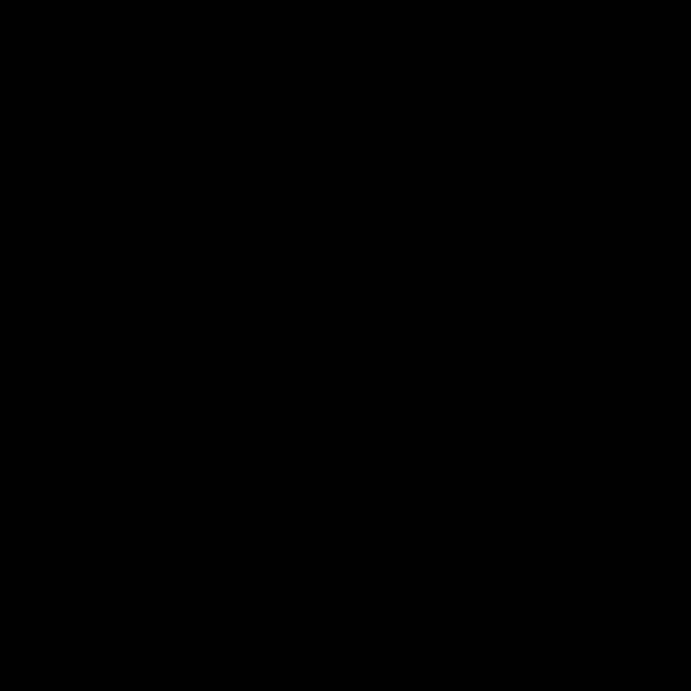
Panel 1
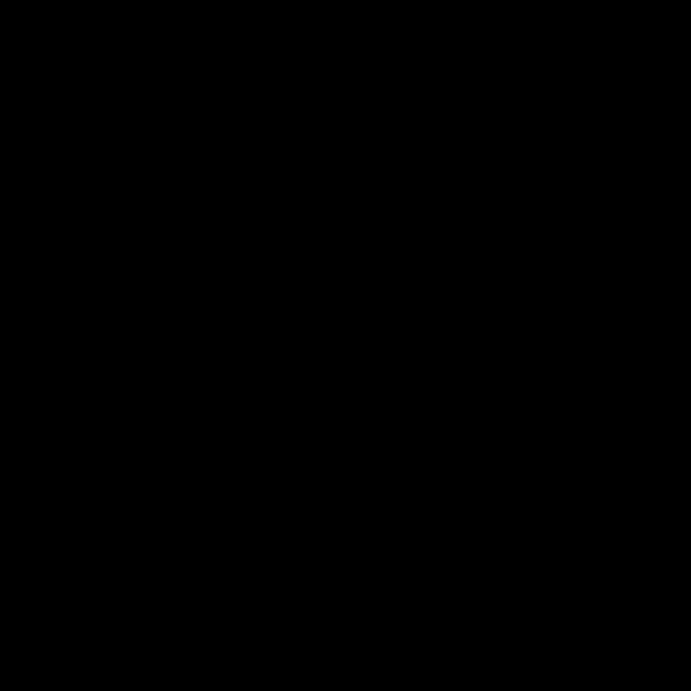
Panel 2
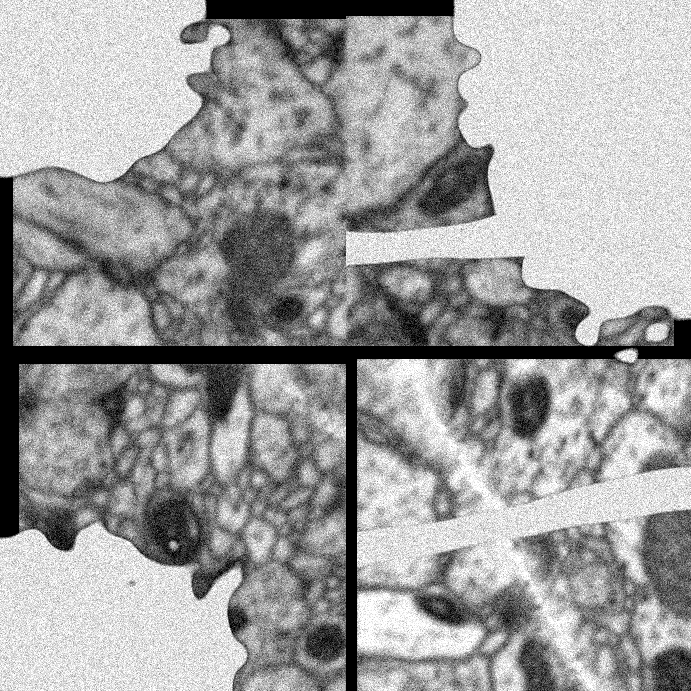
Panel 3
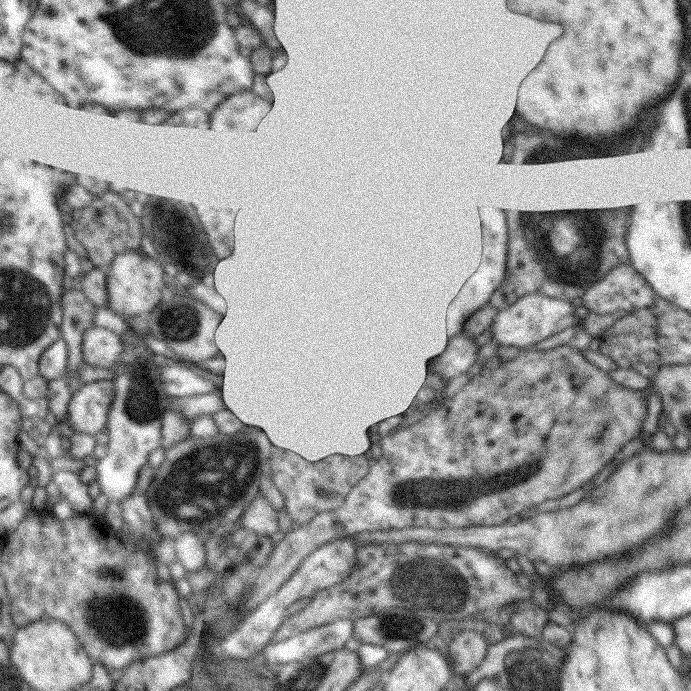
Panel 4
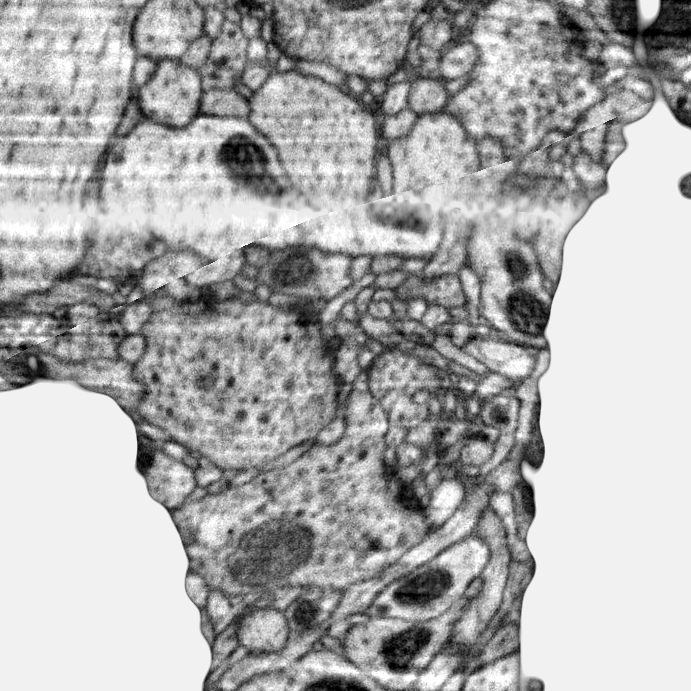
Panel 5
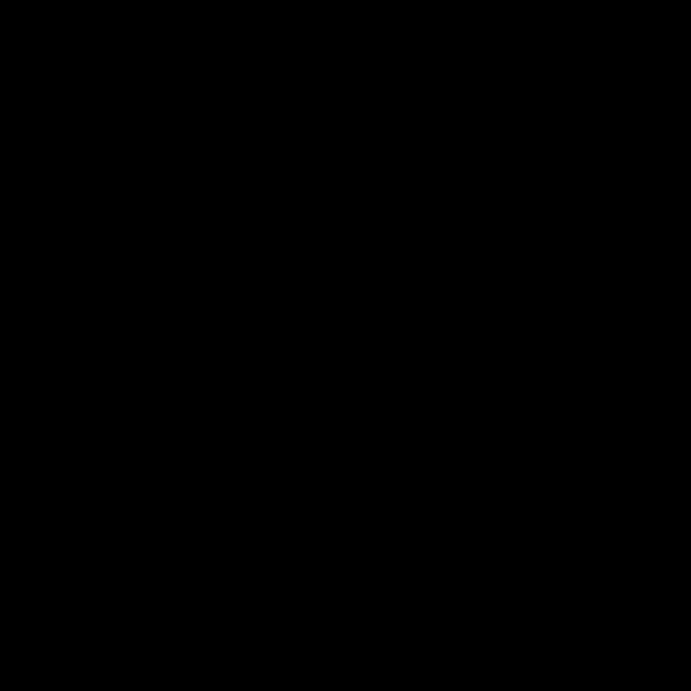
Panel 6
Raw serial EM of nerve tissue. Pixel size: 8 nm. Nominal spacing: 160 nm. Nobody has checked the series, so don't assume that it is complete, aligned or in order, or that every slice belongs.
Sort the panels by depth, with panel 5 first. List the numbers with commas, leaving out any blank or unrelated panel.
5, 3, 4

